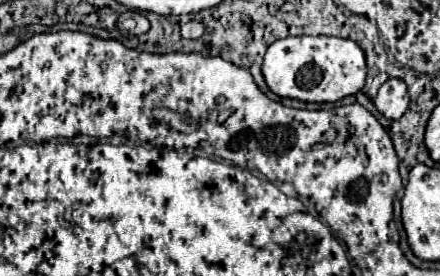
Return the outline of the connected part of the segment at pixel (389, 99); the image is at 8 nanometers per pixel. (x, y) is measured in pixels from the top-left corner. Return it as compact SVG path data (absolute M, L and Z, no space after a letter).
M387 79L381 87L379 93L375 97L375 107L377 111L395 121L401 119L405 115L405 111L409 109L409 93L407 93L407 85L401 79Z

